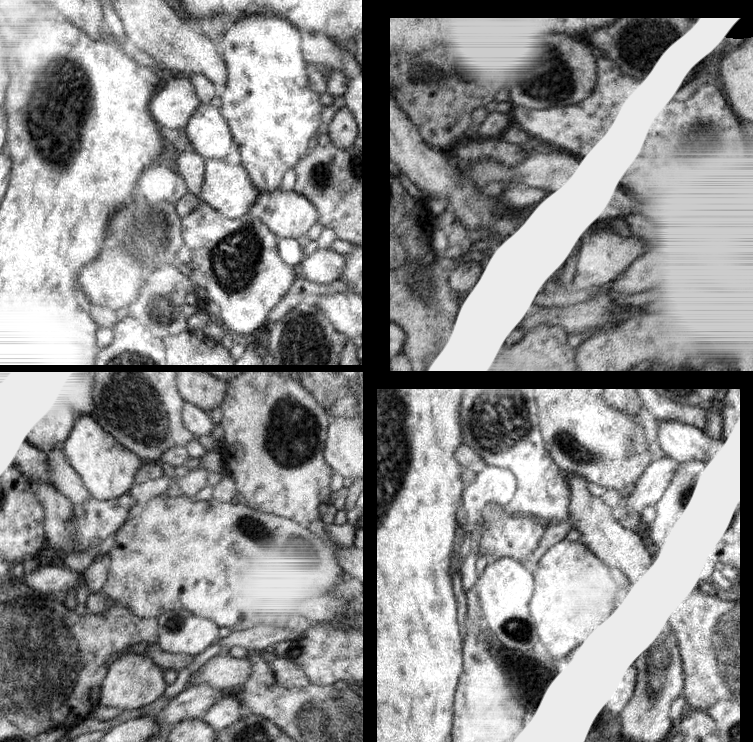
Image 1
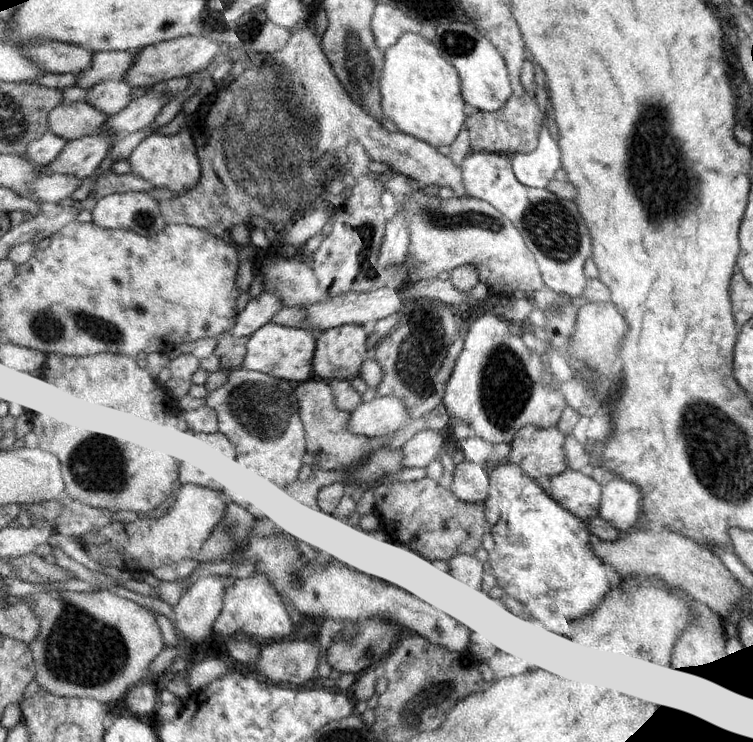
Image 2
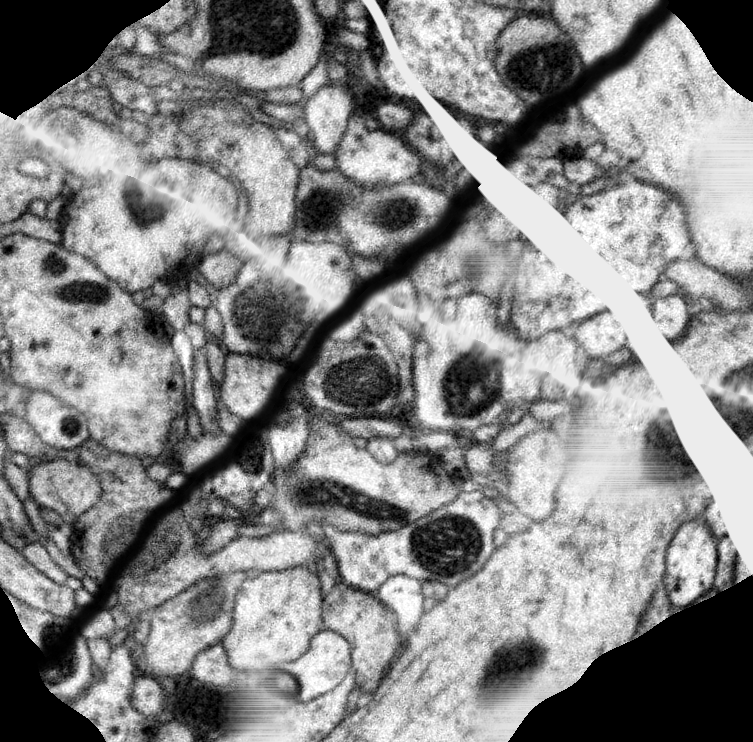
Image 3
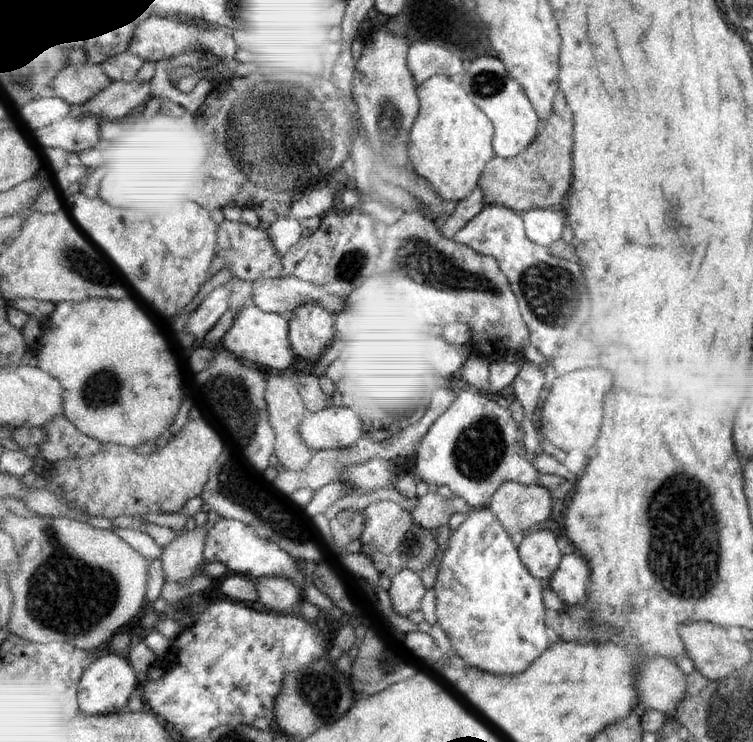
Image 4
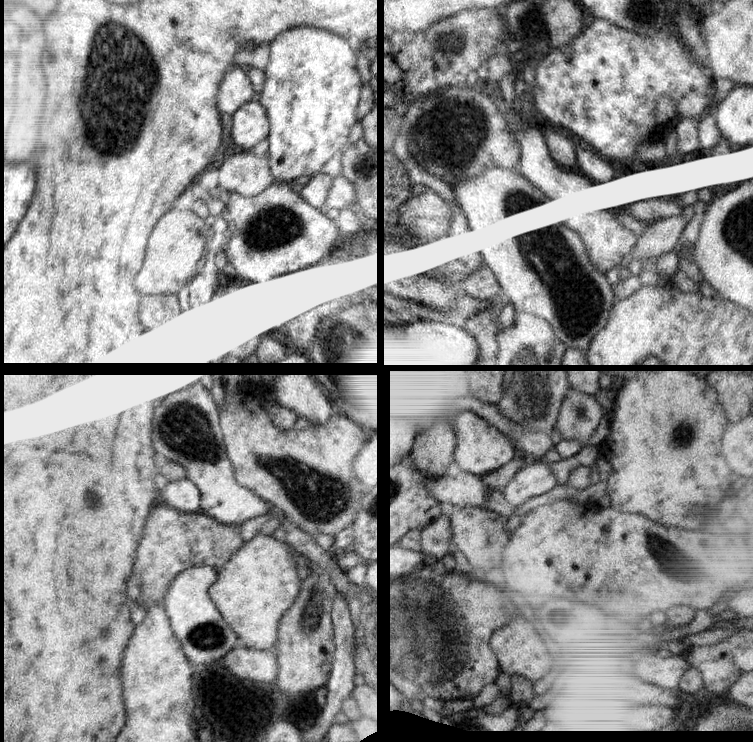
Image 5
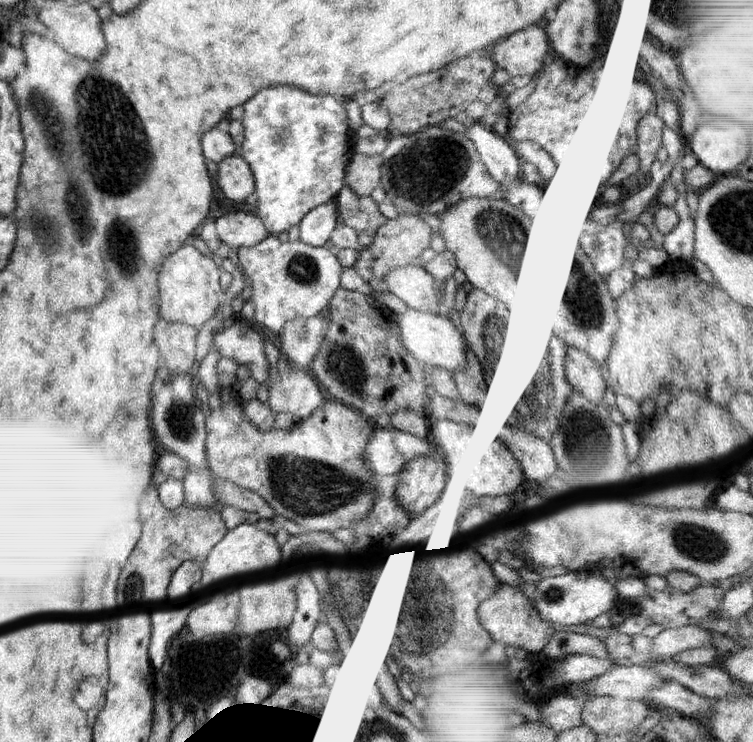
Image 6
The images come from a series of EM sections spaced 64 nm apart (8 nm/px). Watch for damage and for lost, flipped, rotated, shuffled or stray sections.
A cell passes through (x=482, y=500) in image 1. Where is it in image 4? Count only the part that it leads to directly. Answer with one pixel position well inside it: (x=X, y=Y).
(x=542, y=227)

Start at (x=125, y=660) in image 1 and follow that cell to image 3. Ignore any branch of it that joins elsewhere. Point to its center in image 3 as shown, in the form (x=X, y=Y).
(x=67, y=489)

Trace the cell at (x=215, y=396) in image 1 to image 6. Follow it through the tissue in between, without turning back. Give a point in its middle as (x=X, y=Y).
(x=585, y=376)

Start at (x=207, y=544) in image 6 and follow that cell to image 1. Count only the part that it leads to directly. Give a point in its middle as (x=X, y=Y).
(x=503, y=536)

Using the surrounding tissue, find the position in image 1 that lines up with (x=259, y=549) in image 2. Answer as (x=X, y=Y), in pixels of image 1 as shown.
(x=574, y=304)

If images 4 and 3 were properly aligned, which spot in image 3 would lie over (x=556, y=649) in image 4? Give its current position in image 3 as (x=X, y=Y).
(x=693, y=249)

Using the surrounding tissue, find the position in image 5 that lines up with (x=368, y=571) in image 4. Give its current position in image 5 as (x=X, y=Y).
(x=410, y=158)

